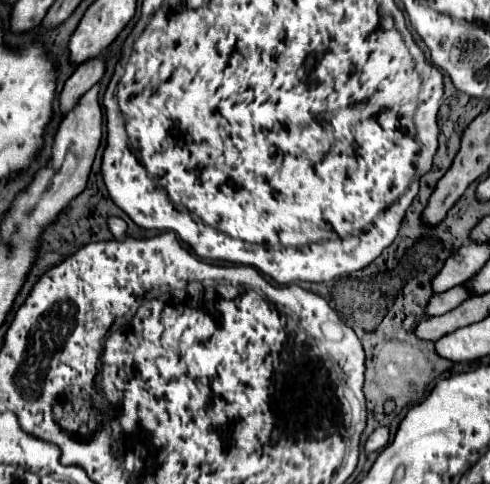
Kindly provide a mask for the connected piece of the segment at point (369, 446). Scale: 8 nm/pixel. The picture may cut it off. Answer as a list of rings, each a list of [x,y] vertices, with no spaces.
[[[378,427],[378,429],[366,439],[366,443],[364,443],[362,449],[364,449],[366,453],[372,453],[372,451],[382,449],[386,443],[388,443],[388,427]]]

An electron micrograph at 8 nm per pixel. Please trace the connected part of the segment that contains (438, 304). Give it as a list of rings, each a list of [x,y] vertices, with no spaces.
[[[464,285],[454,287],[454,289],[450,289],[450,291],[446,291],[446,293],[440,293],[440,295],[430,297],[430,301],[428,301],[426,309],[424,309],[424,315],[426,315],[426,317],[444,315],[444,313],[448,313],[450,309],[458,307],[458,305],[460,305],[462,301],[466,301],[466,299],[468,299],[466,287],[464,287]]]

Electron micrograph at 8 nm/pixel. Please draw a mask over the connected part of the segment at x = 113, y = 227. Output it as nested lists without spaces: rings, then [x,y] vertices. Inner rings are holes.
[[[110,217],[108,219],[108,229],[110,229],[110,233],[112,233],[114,239],[122,239],[124,231],[126,231],[126,223],[120,217]]]

